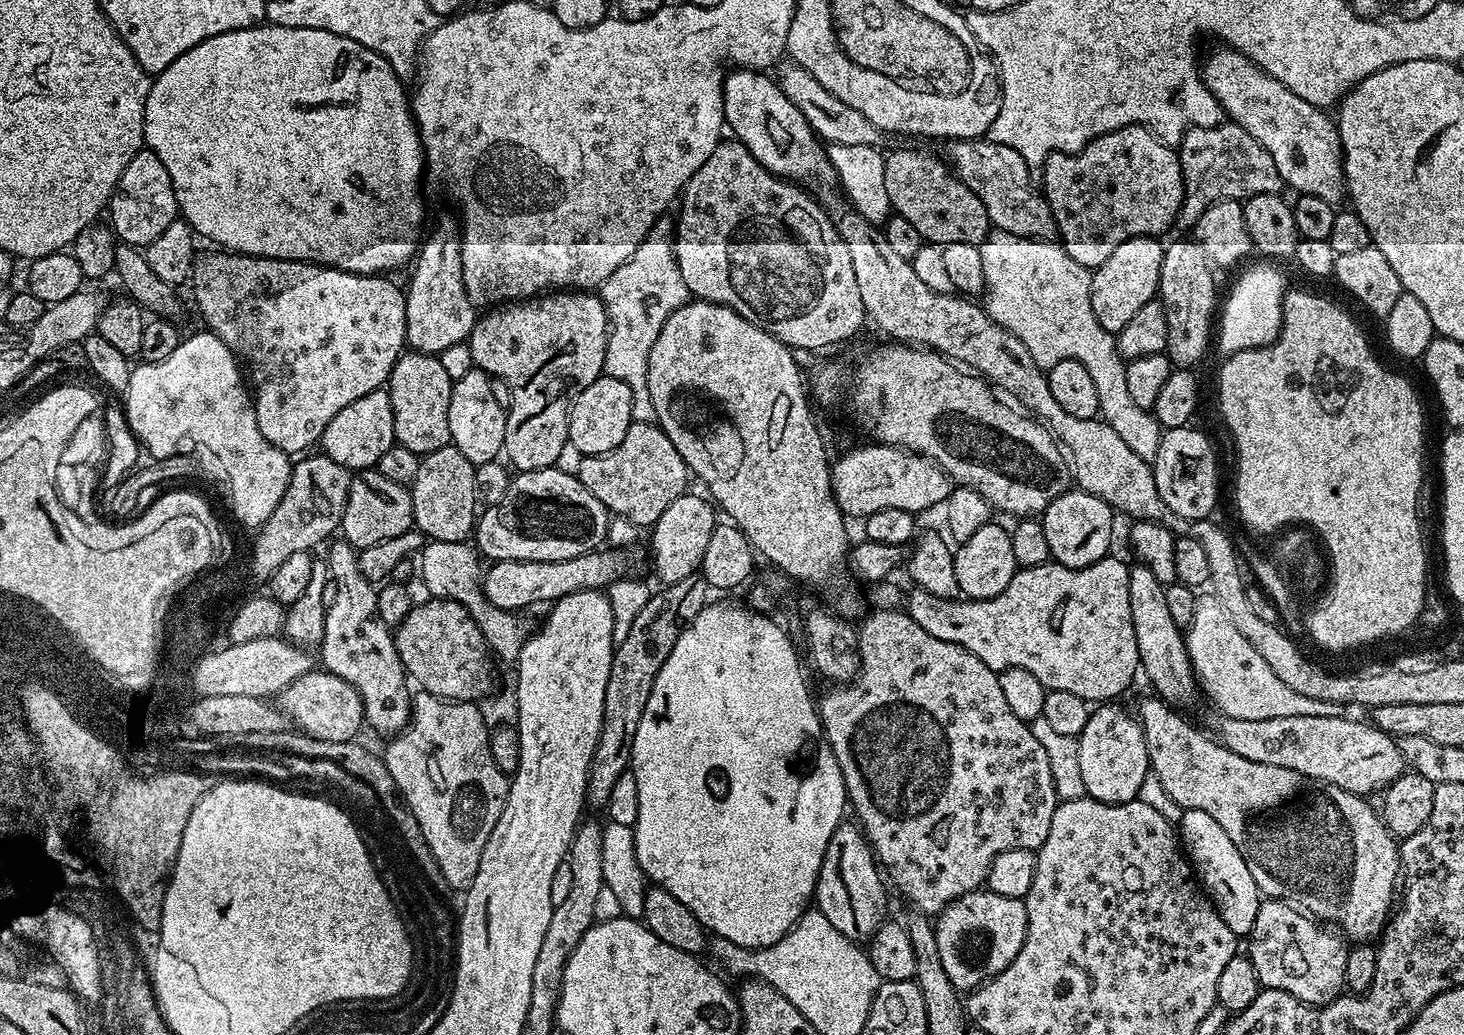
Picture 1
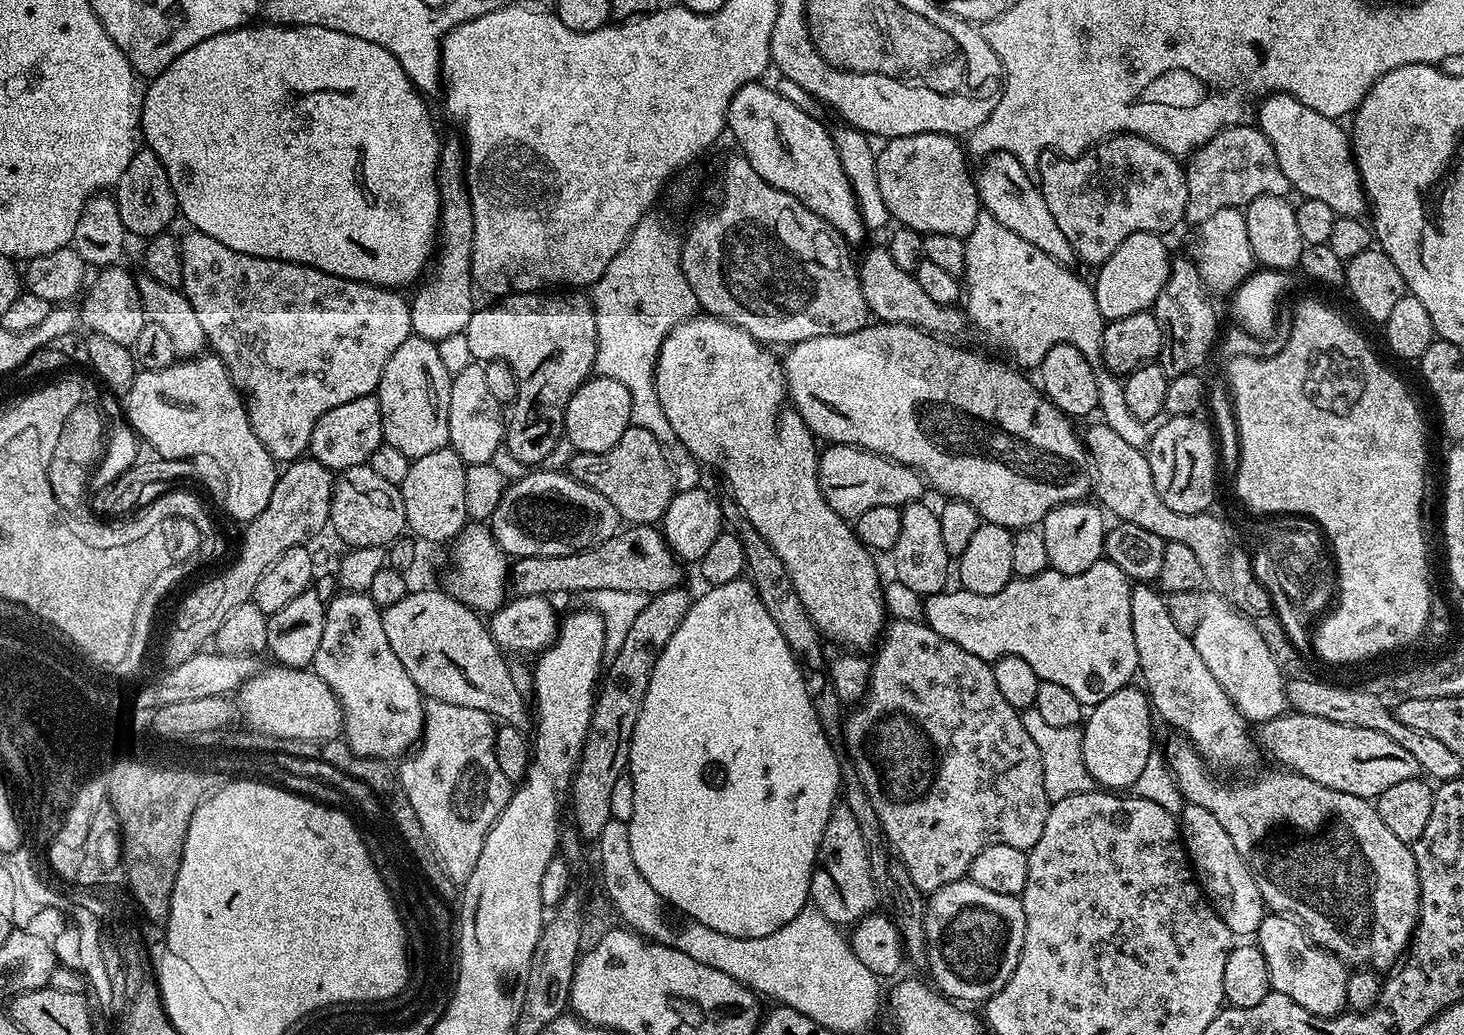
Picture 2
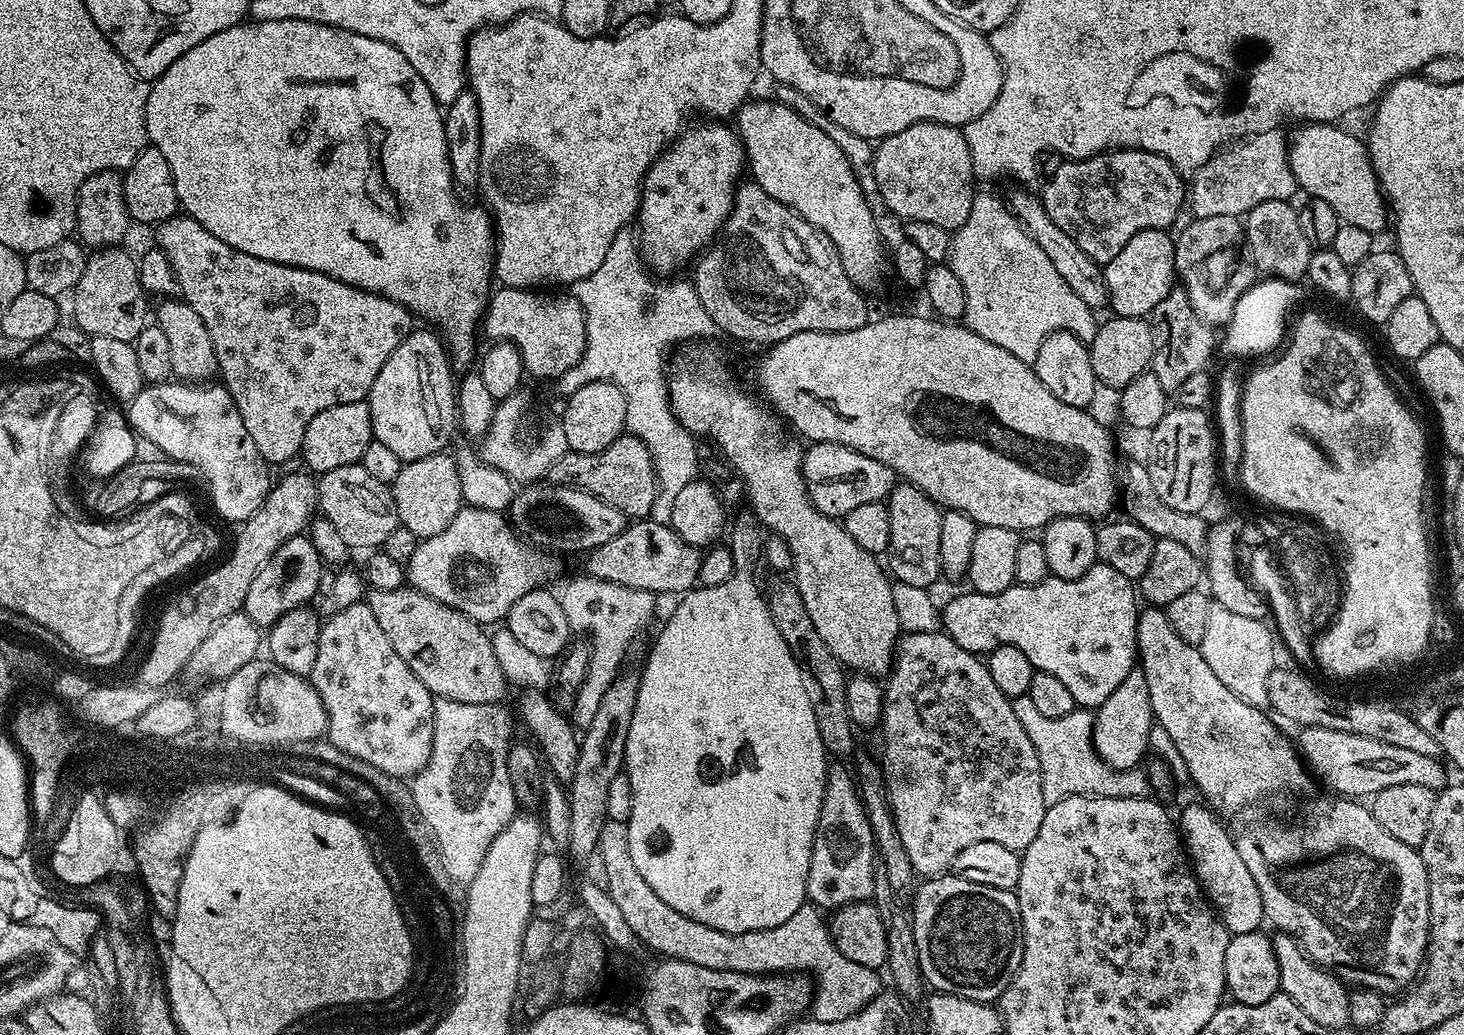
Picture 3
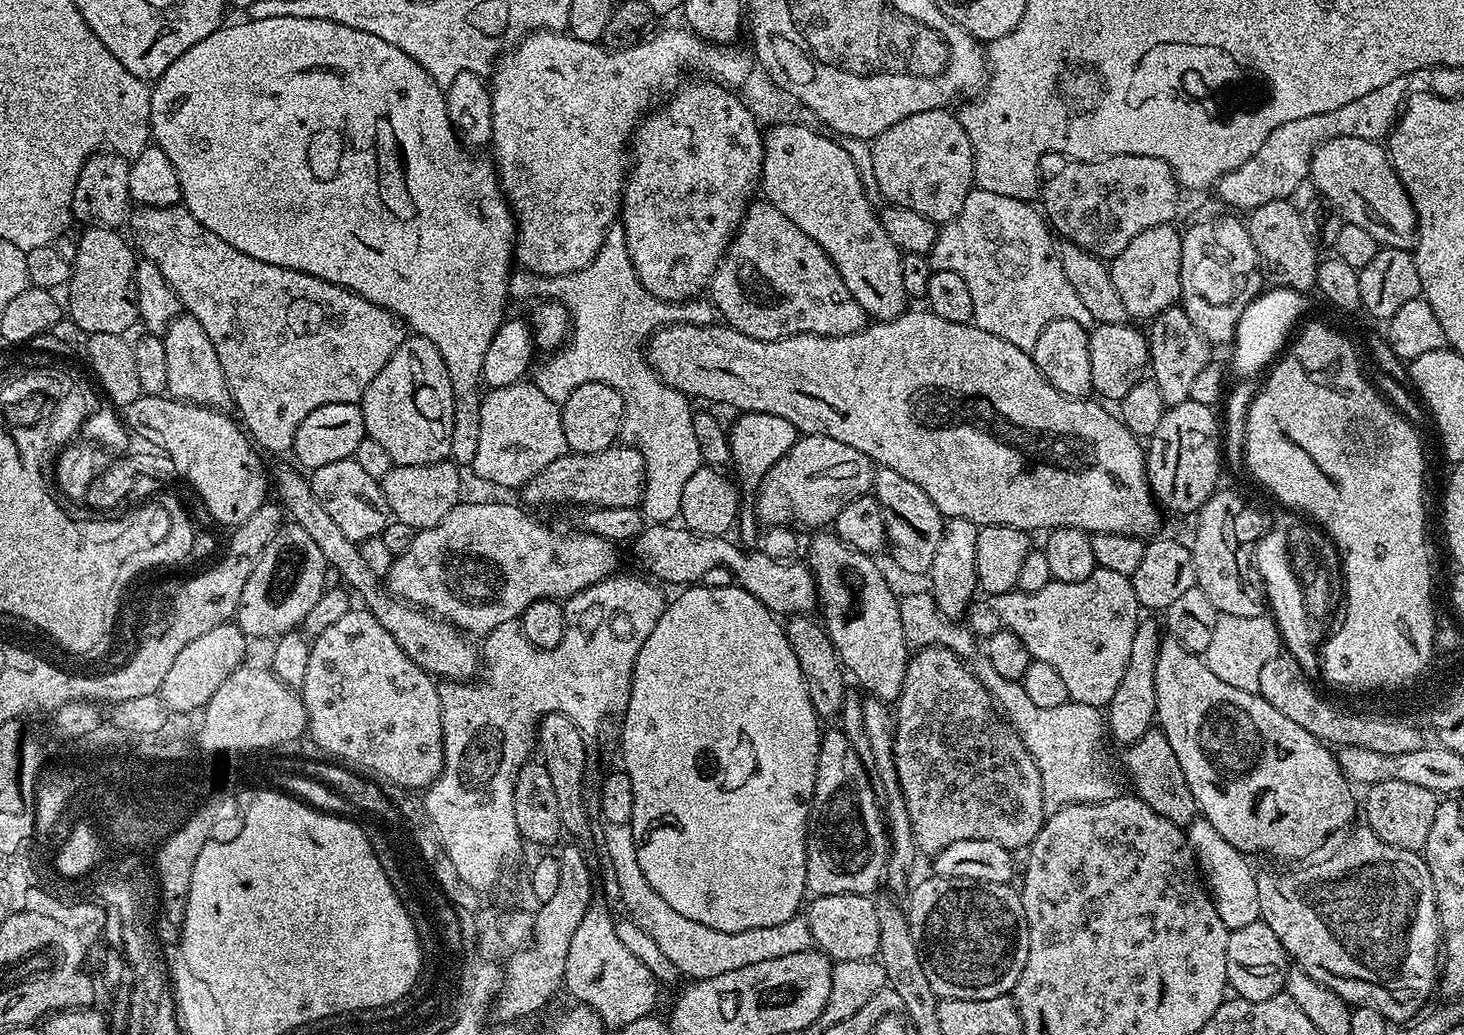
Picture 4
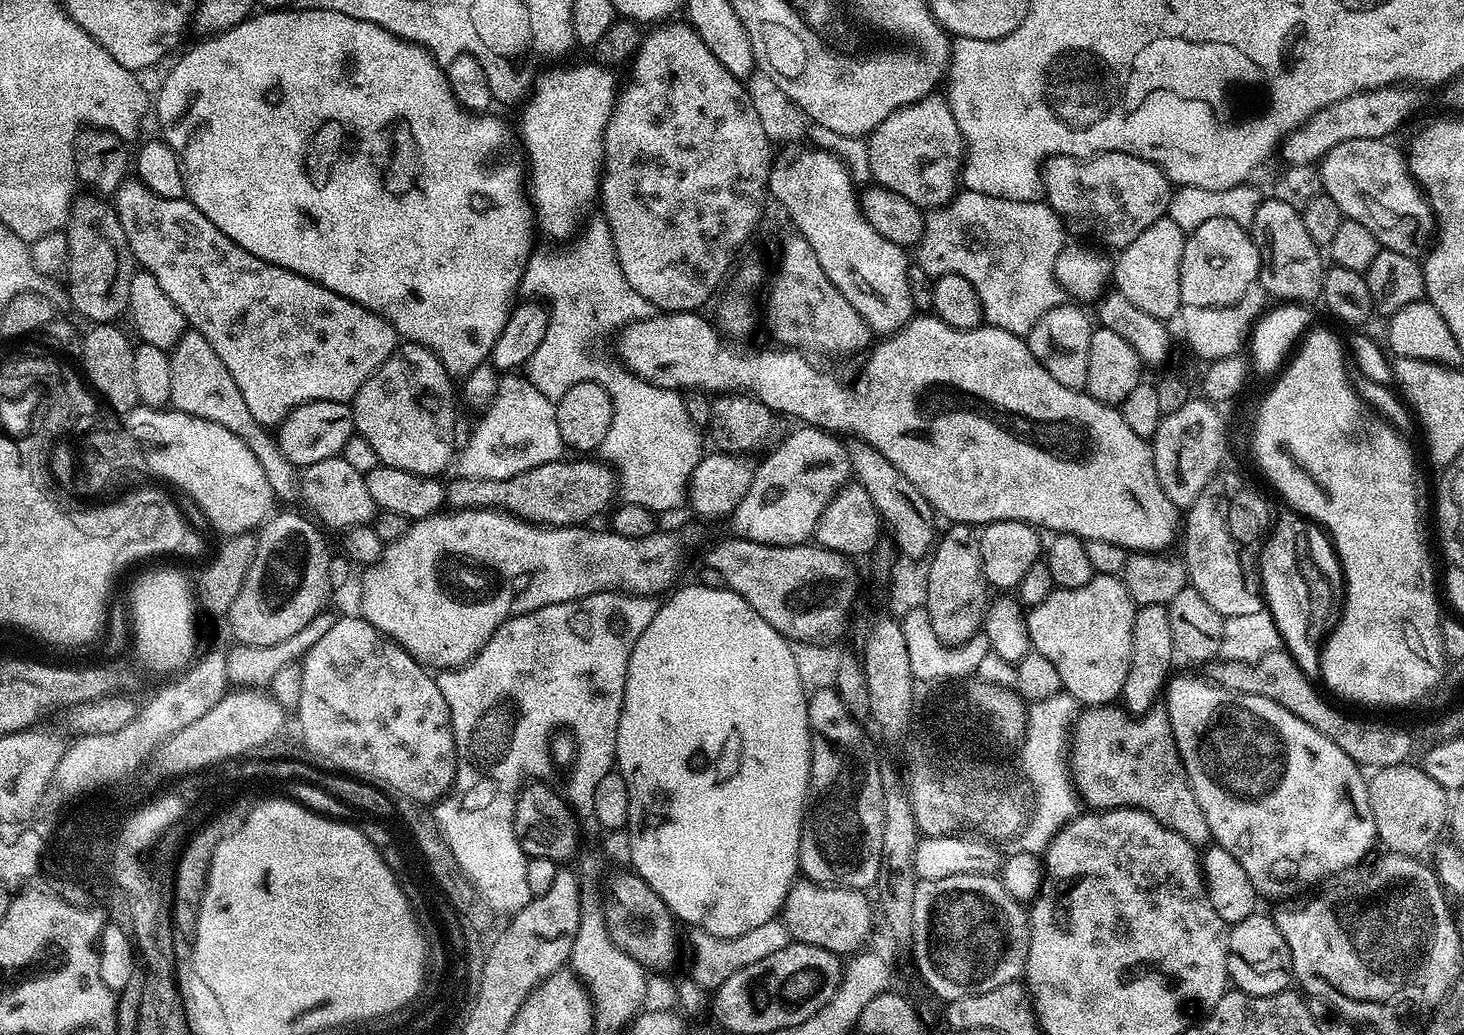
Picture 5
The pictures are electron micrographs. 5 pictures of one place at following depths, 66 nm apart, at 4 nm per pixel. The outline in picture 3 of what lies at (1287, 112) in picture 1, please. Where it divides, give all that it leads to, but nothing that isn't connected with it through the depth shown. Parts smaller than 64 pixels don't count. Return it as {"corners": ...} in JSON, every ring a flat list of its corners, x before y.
{"corners":[[1308,122,1303,126,1297,127,1300,129,1297,130,1296,137,1294,135,1291,137,1290,147,1288,150,1288,166,1290,169,1291,179,1295,180,1297,185,1299,185,1303,191,1305,188,1305,190,1308,191,1307,195,1309,197,1317,196,1318,198,1322,198,1322,202,1327,202,1329,206,1334,206,1334,214,1338,214,1338,218,1341,222,1349,224,1350,226,1359,226,1360,229,1366,230,1367,232,1371,232,1373,234,1379,234,1379,232,1382,231,1387,224,1389,227,1390,208,1386,203,1386,197,1380,187,1380,180,1376,176,1376,171,1372,165,1372,160,1368,156,1368,145,1363,139,1361,139,1361,137,1359,140,1354,133,1347,132,1346,129,1340,127,1344,126,1337,126,1332,122]]}

